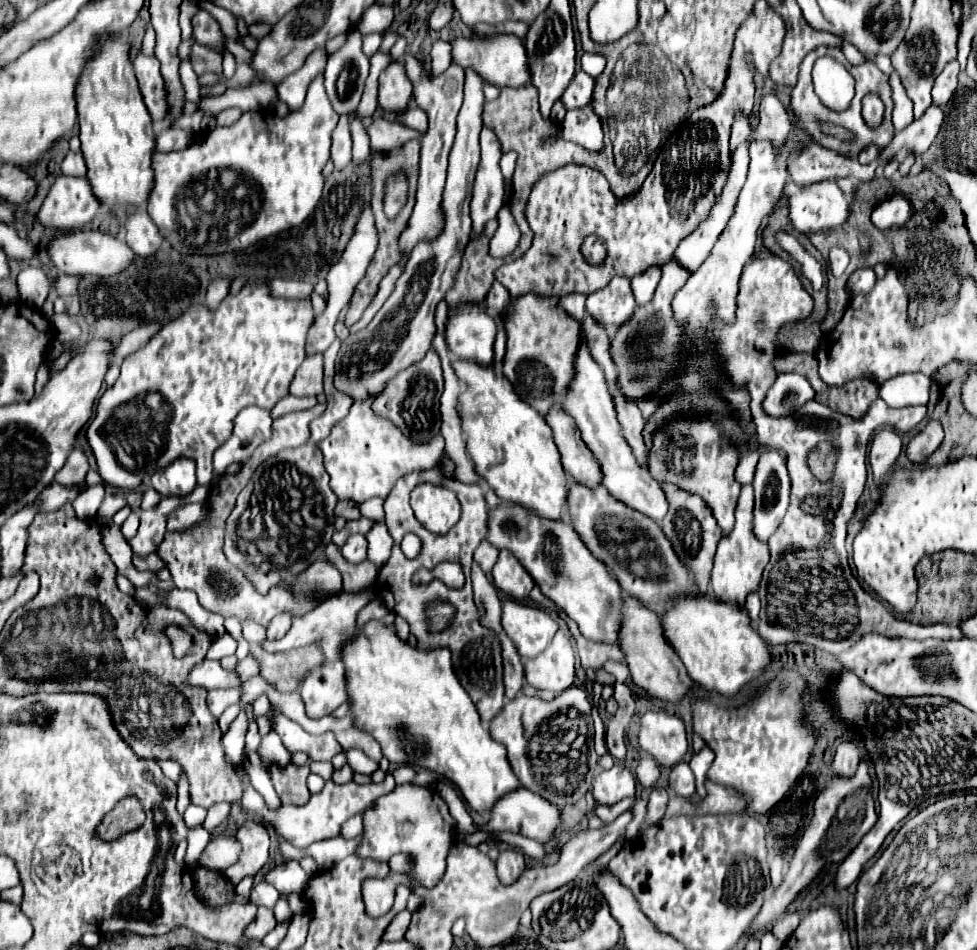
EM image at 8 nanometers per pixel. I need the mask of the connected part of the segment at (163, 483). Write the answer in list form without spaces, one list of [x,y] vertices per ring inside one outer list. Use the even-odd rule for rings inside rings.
[[[177,458],[173,460],[165,470],[157,472],[153,478],[153,488],[161,496],[171,496],[171,494],[187,494],[195,488],[195,462],[189,458]]]

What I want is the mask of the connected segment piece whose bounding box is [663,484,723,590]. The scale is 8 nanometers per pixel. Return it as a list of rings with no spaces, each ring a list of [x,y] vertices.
[[[663,484],[663,490],[669,498],[669,514],[663,518],[663,532],[673,542],[677,556],[689,566],[689,570],[693,570],[693,576],[697,578],[697,582],[701,582],[701,590],[705,590],[705,586],[709,586],[713,556],[715,556],[715,550],[717,550],[717,544],[719,544],[723,532],[717,526],[717,520],[715,520],[711,508],[705,504],[705,500],[701,496],[695,496],[685,490],[677,490],[677,486],[665,486],[665,484]]]

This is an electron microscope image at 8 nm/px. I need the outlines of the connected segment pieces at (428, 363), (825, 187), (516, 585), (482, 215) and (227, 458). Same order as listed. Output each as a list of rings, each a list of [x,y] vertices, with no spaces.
[[[429,350],[423,360],[401,370],[395,378],[385,384],[385,390],[373,402],[377,414],[385,414],[385,418],[397,422],[405,434],[417,440],[429,440],[431,436],[441,432],[441,412],[439,398],[443,392],[443,376],[441,376],[441,360],[435,350]]]
[[[793,182],[785,188],[785,196],[789,196],[789,216],[795,226],[795,230],[803,234],[815,234],[831,228],[843,226],[853,210],[853,202],[843,194],[843,190],[837,186],[837,182],[821,182],[821,186],[807,186],[799,188]]]
[[[509,550],[499,552],[499,560],[493,568],[493,580],[499,590],[507,592],[515,600],[525,600],[531,588],[535,586],[531,574],[521,566],[521,562]]]
[[[487,126],[481,130],[481,164],[475,178],[473,200],[471,200],[471,220],[473,230],[471,238],[477,238],[485,224],[491,218],[497,218],[497,212],[505,204],[505,188],[503,188],[503,174],[499,170],[501,160],[501,144],[493,130]]]
[[[249,406],[241,410],[235,420],[231,438],[219,446],[213,455],[213,468],[220,475],[226,472],[229,465],[247,460],[257,446],[271,438],[273,418],[267,410]]]

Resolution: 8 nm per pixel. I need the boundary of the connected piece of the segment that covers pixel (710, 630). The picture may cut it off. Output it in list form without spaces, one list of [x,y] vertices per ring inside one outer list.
[[[681,598],[681,602],[675,602],[673,608],[663,614],[663,626],[669,642],[673,642],[673,648],[677,650],[683,664],[687,666],[689,676],[695,682],[699,682],[705,690],[717,692],[723,698],[735,698],[745,684],[749,684],[759,674],[763,674],[765,666],[771,660],[767,642],[751,628],[749,616],[743,610],[737,610],[735,606],[719,604],[707,598]]]

